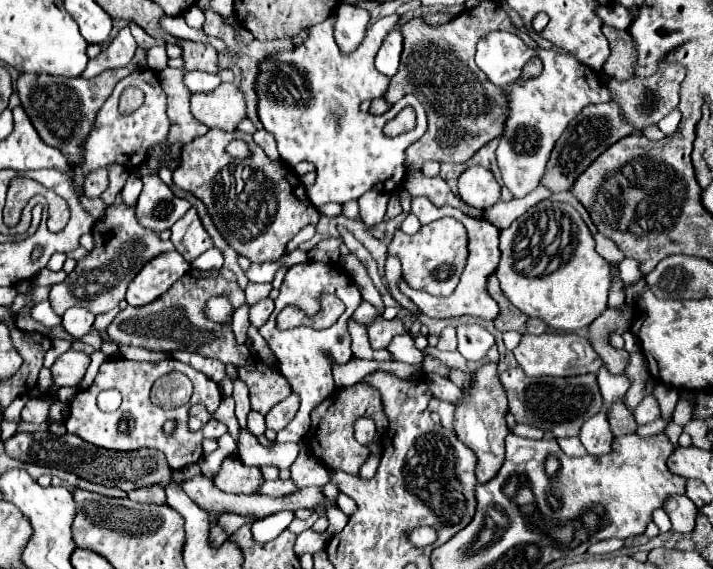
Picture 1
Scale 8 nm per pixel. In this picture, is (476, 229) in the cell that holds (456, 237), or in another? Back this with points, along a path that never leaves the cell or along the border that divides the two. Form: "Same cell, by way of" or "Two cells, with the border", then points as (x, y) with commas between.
Two cells, with the border (453, 292), (460, 282), (461, 274), (467, 263), (468, 236), (466, 228), (453, 217), (444, 217), (431, 222), (429, 225), (422, 225)

